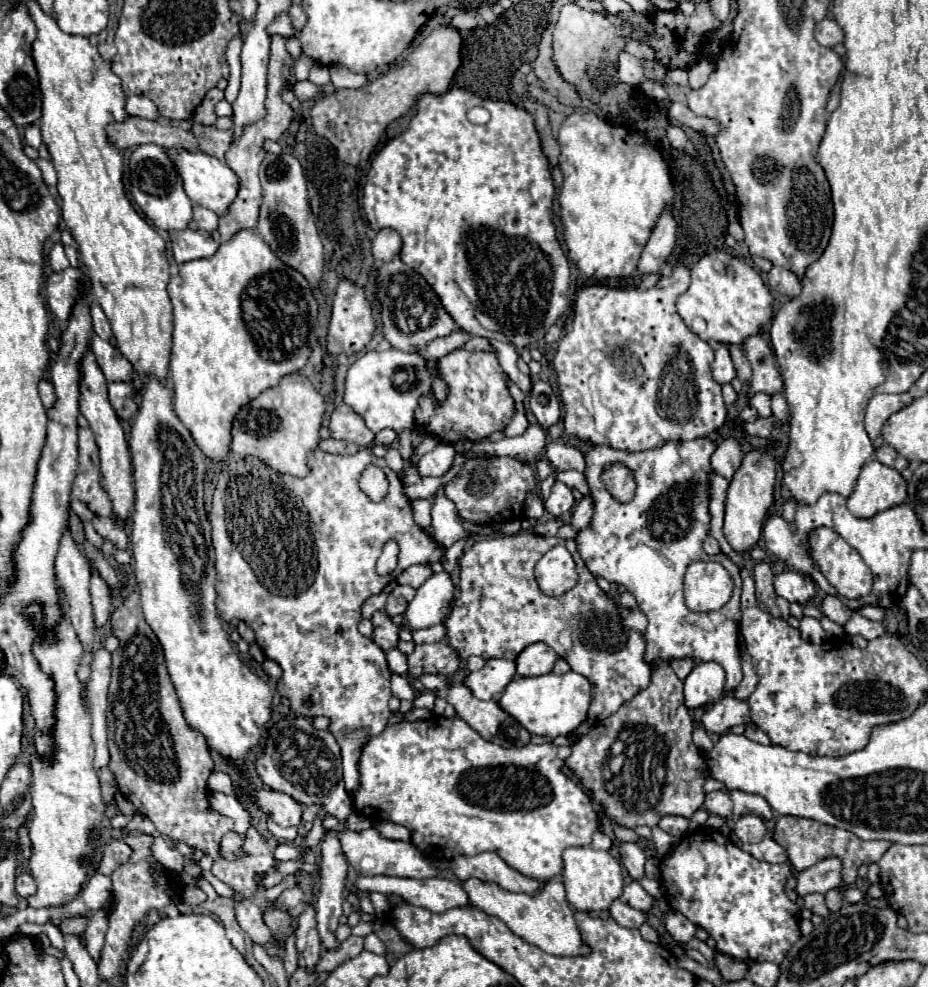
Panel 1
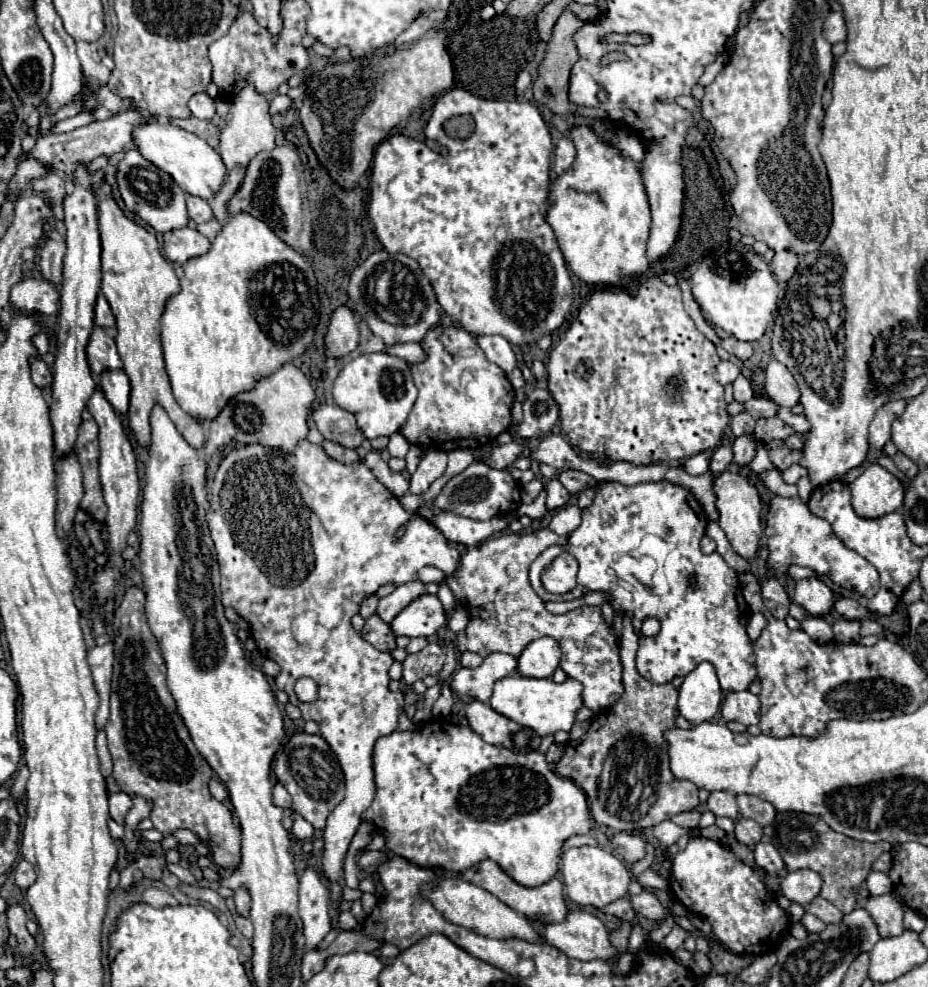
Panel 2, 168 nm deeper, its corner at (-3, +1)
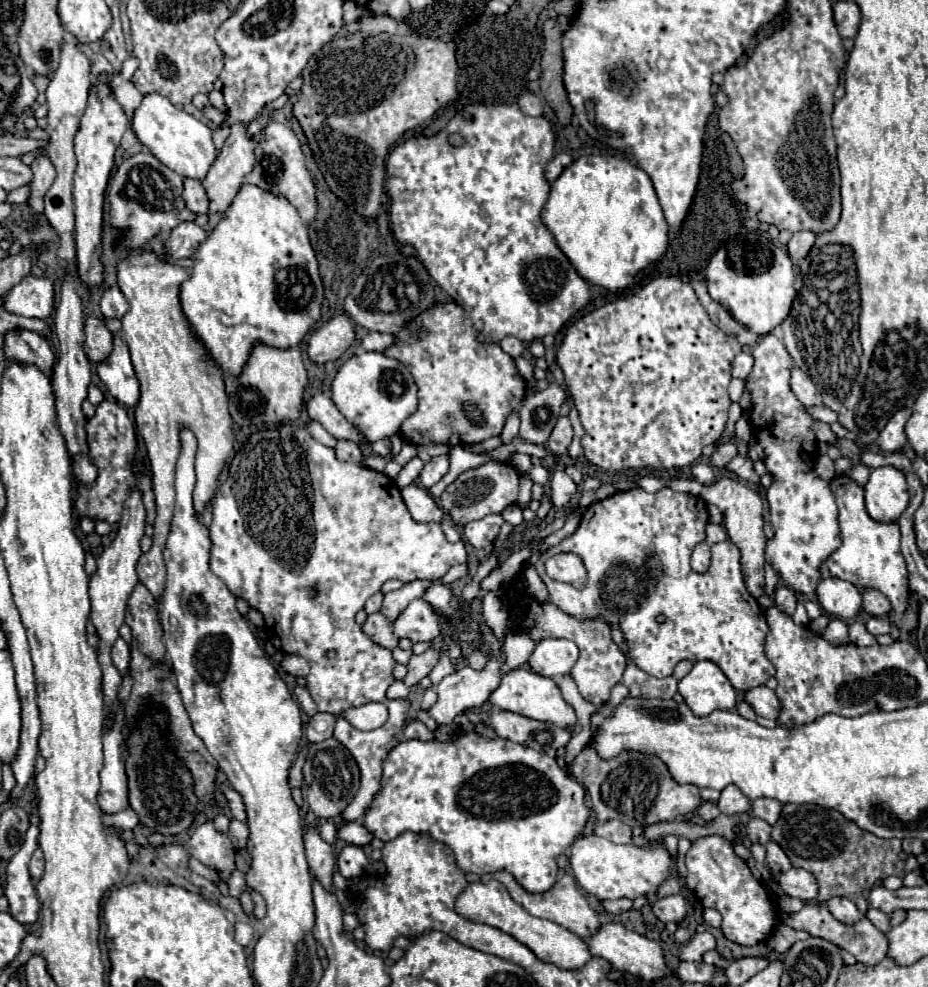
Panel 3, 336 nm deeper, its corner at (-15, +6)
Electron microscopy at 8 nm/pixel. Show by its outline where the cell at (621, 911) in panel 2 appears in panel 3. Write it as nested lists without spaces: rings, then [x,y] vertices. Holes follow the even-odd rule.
[[[619,898],[619,900],[603,900],[603,908],[611,914],[621,914],[627,910],[633,910],[633,900]]]

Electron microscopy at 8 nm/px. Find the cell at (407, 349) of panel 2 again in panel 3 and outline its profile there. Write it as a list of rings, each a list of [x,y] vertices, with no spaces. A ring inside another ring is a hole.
[[[369,332],[365,338],[363,338],[363,342],[361,342],[361,346],[365,348],[365,350],[375,350],[375,352],[385,352],[391,344],[395,342],[395,338],[391,336],[391,334],[379,334],[379,332]]]

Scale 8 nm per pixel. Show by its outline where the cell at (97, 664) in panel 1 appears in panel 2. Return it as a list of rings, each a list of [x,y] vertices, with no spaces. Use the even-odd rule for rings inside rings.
[[[97,645],[89,651],[89,667],[93,673],[93,681],[97,687],[97,693],[101,697],[101,705],[97,711],[97,729],[103,729],[107,717],[109,717],[109,693],[111,693],[111,673],[113,673],[113,645]]]

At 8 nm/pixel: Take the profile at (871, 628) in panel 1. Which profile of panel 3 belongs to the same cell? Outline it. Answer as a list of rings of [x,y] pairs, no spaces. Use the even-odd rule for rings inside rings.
[[[869,616],[869,618],[865,620],[865,626],[867,626],[867,630],[869,630],[873,636],[877,636],[877,634],[887,634],[889,628],[891,628],[891,622],[889,622],[887,616],[881,616],[881,618]]]

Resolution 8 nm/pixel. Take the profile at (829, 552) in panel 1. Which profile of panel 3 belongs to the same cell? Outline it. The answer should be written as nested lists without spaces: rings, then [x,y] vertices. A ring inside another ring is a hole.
[[[767,334],[755,346],[753,358],[755,364],[747,378],[747,388],[753,394],[751,422],[759,444],[765,448],[765,464],[775,480],[767,490],[769,522],[775,528],[775,536],[767,542],[765,560],[795,592],[811,594],[819,584],[819,566],[841,546],[839,512],[829,484],[813,474],[817,452],[813,452],[815,436],[809,430],[811,416],[789,386],[793,358],[773,334]]]

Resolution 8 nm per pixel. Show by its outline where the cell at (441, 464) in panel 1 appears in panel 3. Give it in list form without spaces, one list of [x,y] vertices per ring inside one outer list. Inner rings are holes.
[[[447,454],[431,458],[431,460],[425,464],[425,468],[423,468],[421,476],[419,476],[419,478],[421,478],[421,484],[429,490],[431,486],[435,486],[435,484],[447,474],[447,470],[449,470],[449,458],[447,458]]]

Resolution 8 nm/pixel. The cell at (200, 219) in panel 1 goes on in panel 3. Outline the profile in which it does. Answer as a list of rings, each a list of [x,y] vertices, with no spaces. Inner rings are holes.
[[[185,178],[183,186],[185,186],[183,198],[187,208],[195,214],[209,214],[209,196],[205,186],[199,180],[191,180],[191,178]]]

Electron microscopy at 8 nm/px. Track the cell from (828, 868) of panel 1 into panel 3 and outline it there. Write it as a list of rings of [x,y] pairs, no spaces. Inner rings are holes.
[[[791,868],[791,870],[783,872],[779,878],[779,886],[787,896],[801,898],[803,902],[815,900],[817,892],[819,892],[817,878],[805,868]]]

